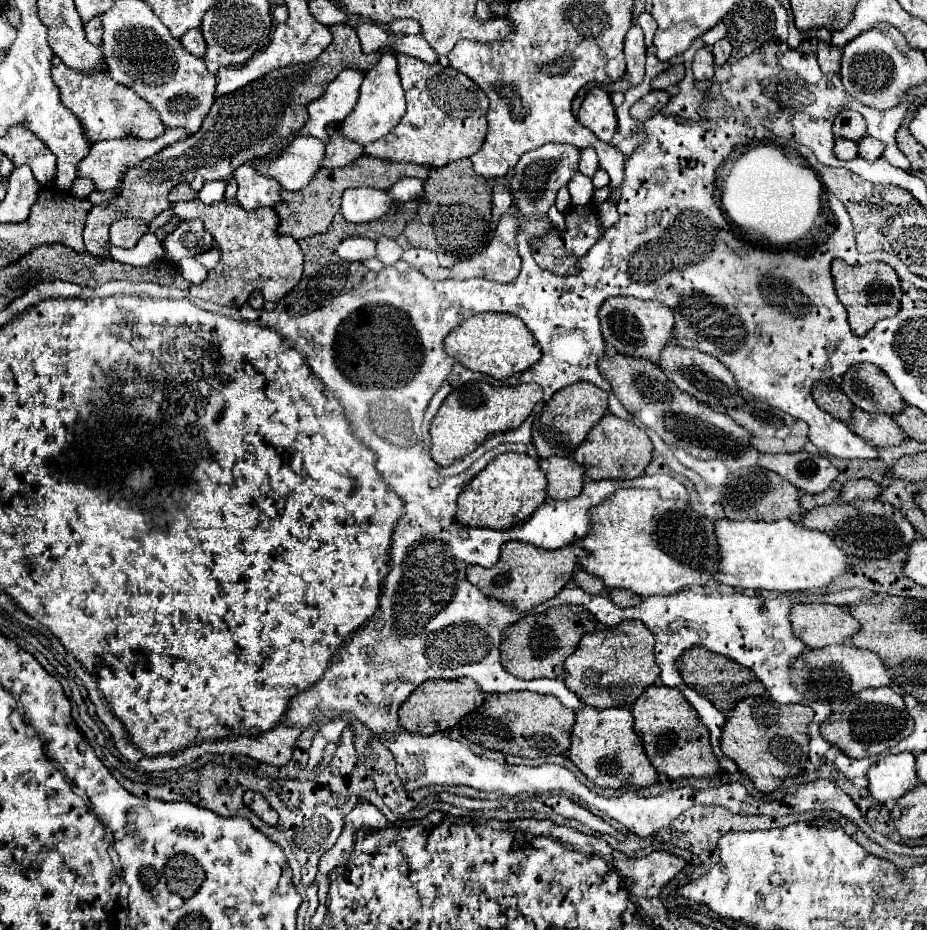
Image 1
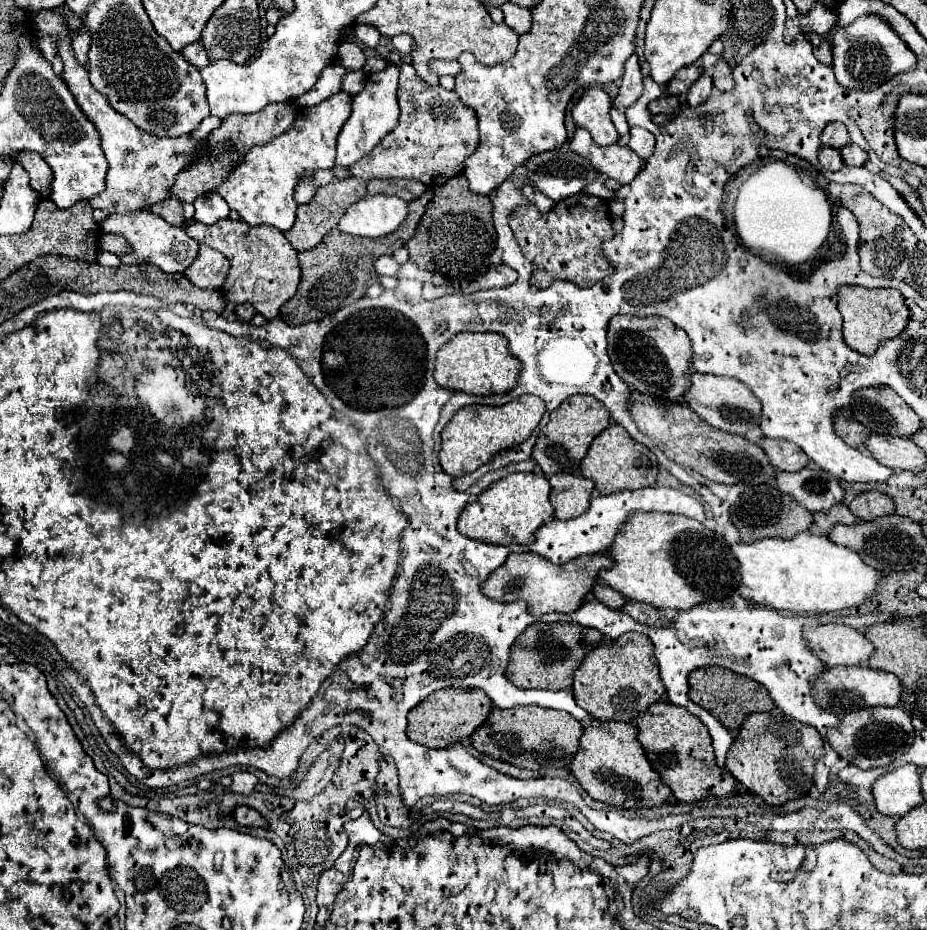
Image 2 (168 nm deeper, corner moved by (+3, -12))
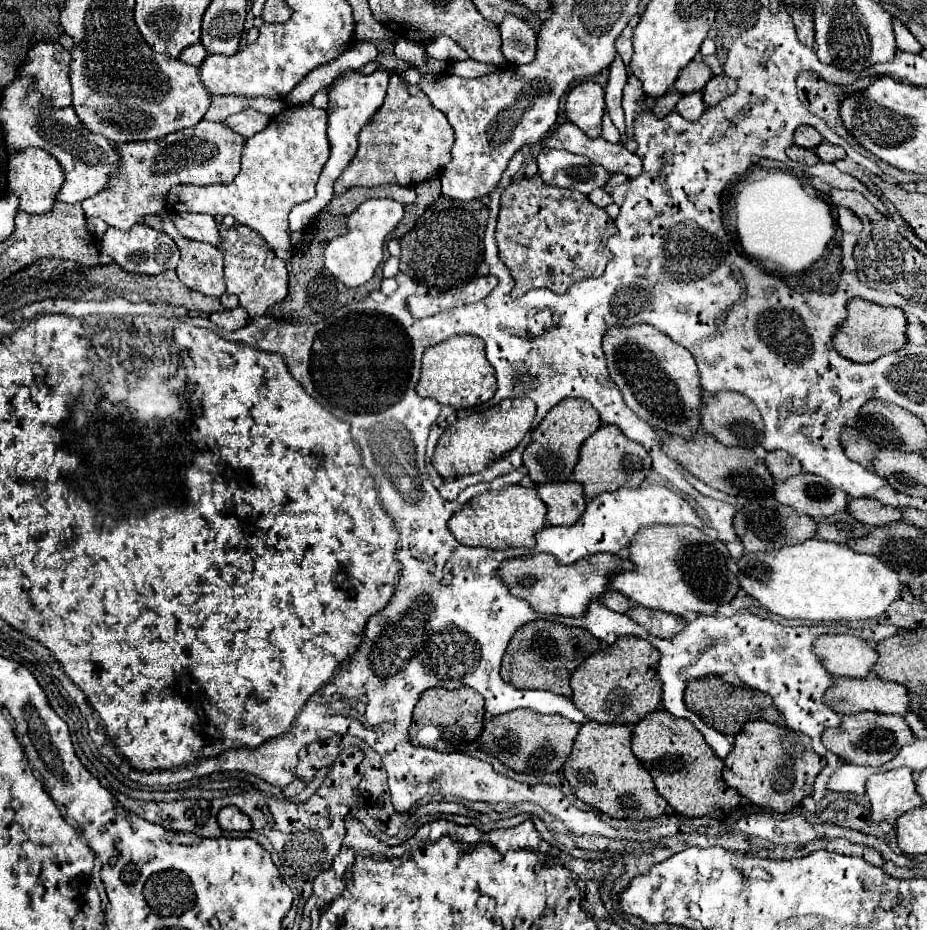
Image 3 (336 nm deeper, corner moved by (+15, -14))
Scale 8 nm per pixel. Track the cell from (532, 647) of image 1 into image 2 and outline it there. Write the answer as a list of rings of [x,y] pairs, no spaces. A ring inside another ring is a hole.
[[[536,622],[520,634],[510,652],[510,662],[506,668],[508,680],[520,688],[546,688],[546,690],[566,690],[572,688],[572,674],[584,660],[584,656],[594,650],[602,632],[596,628],[584,628],[574,622]]]

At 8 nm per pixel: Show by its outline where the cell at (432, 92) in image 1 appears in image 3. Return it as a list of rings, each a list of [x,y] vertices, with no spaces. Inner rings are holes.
[[[392,74],[386,100],[380,112],[376,112],[374,118],[362,128],[358,152],[338,176],[334,194],[342,194],[352,186],[416,186],[444,170],[444,166],[450,162],[452,144],[454,130],[446,116],[432,106],[430,98],[418,86],[408,84],[398,74]]]

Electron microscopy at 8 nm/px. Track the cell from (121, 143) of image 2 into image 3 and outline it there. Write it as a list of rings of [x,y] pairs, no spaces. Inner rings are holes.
[[[198,122],[192,128],[178,130],[164,136],[160,142],[116,142],[120,154],[120,170],[112,174],[108,186],[82,202],[86,216],[98,216],[108,226],[130,230],[146,214],[160,214],[166,210],[164,194],[174,184],[228,184],[240,170],[240,156],[244,138],[232,132],[222,122]],[[160,154],[160,166],[158,166]]]

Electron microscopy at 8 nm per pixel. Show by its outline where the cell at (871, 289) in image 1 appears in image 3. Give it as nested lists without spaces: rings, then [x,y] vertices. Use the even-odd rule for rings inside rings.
[[[852,298],[848,302],[848,318],[832,336],[834,348],[854,362],[872,362],[884,354],[890,354],[906,344],[906,318],[900,308],[880,306],[874,302],[866,302],[862,298]]]

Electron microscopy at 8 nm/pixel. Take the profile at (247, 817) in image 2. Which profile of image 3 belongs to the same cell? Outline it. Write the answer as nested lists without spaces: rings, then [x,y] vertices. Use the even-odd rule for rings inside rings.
[[[226,806],[218,812],[218,824],[222,830],[242,830],[242,832],[252,830],[250,818],[234,806]]]

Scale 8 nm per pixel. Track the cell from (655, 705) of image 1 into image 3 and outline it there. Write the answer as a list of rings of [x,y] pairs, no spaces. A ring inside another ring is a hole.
[[[654,710],[648,712],[646,718],[642,718],[634,728],[632,728],[632,752],[636,754],[636,758],[642,762],[642,766],[650,772],[656,790],[660,792],[660,796],[678,812],[678,814],[686,814],[686,816],[716,816],[716,818],[724,818],[728,816],[740,802],[740,794],[730,788],[724,780],[722,780],[722,766],[724,762],[720,758],[716,758],[716,754],[712,752],[712,748],[704,742],[704,736],[692,726],[692,722],[684,720],[684,718],[676,718],[672,714],[668,714],[666,710]]]

